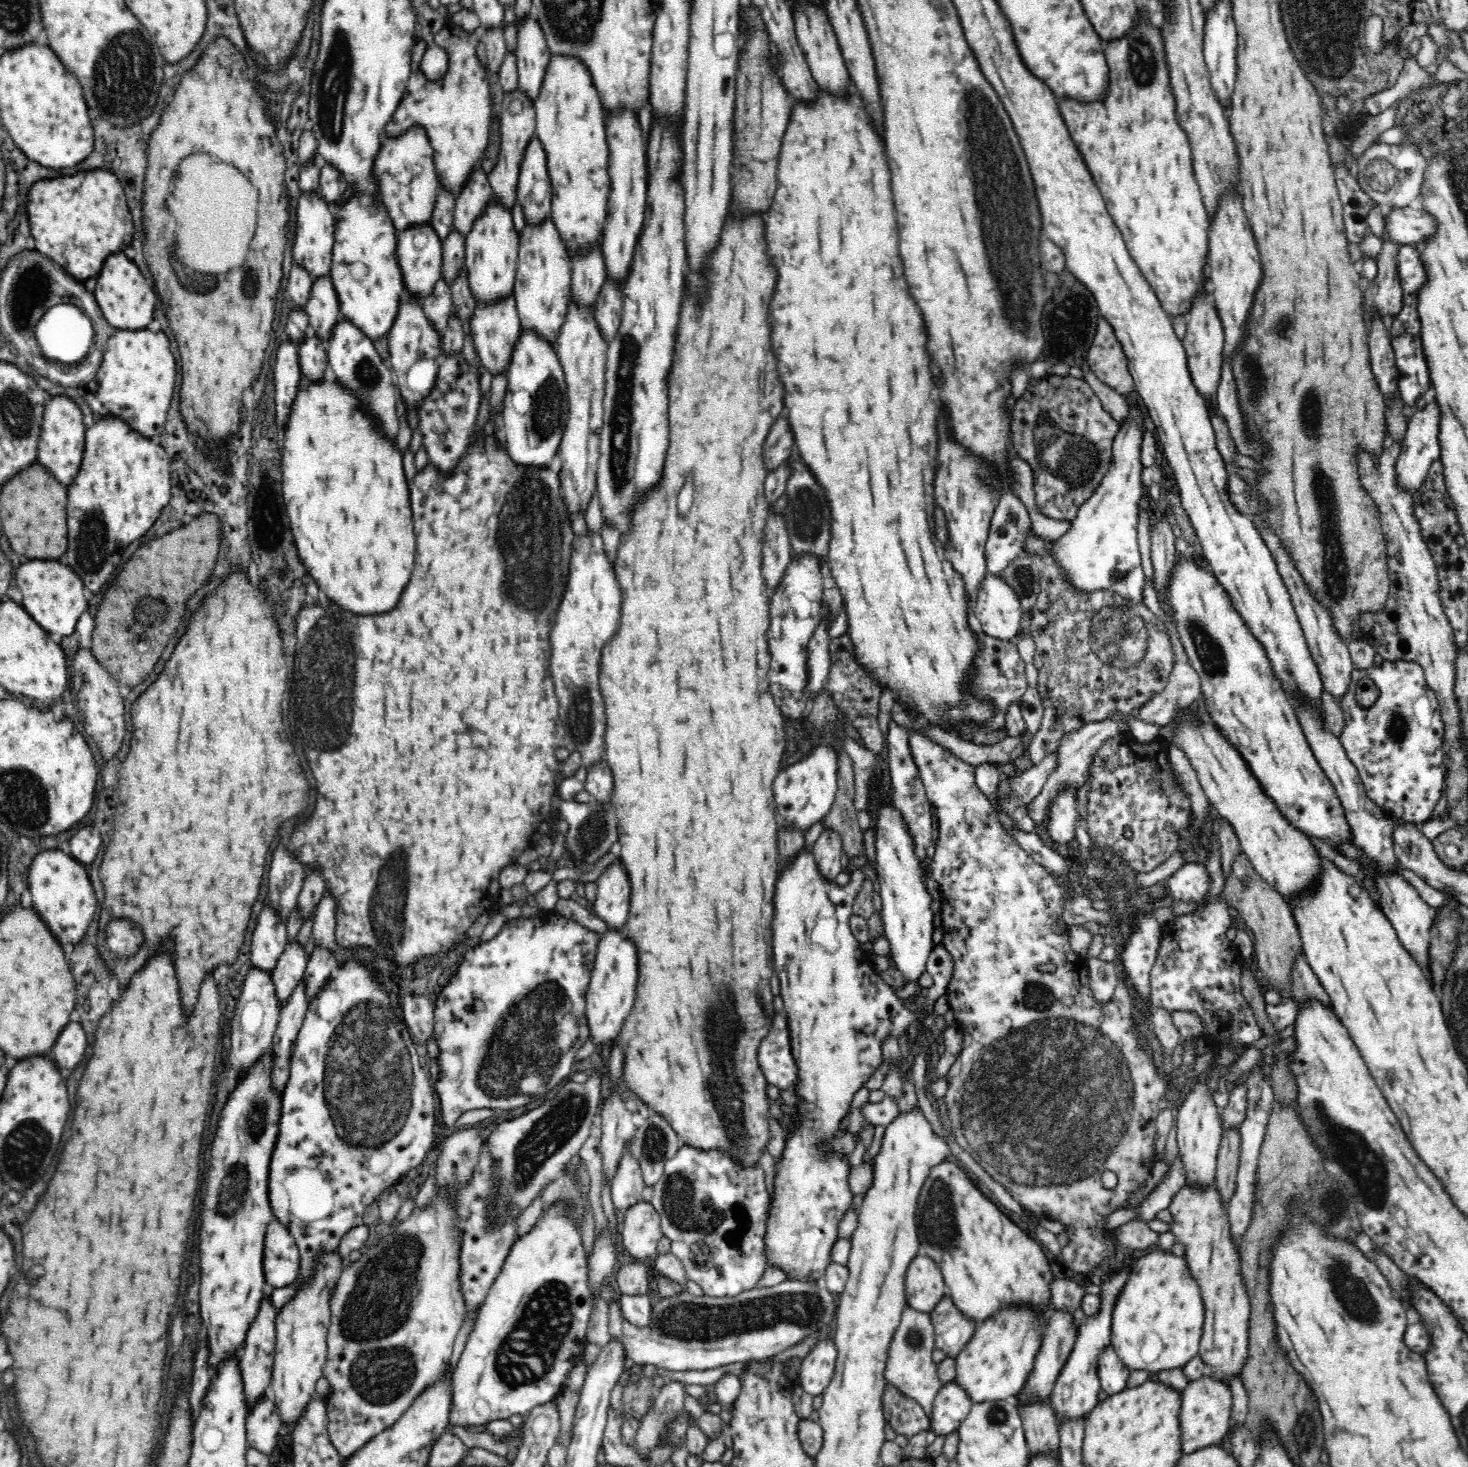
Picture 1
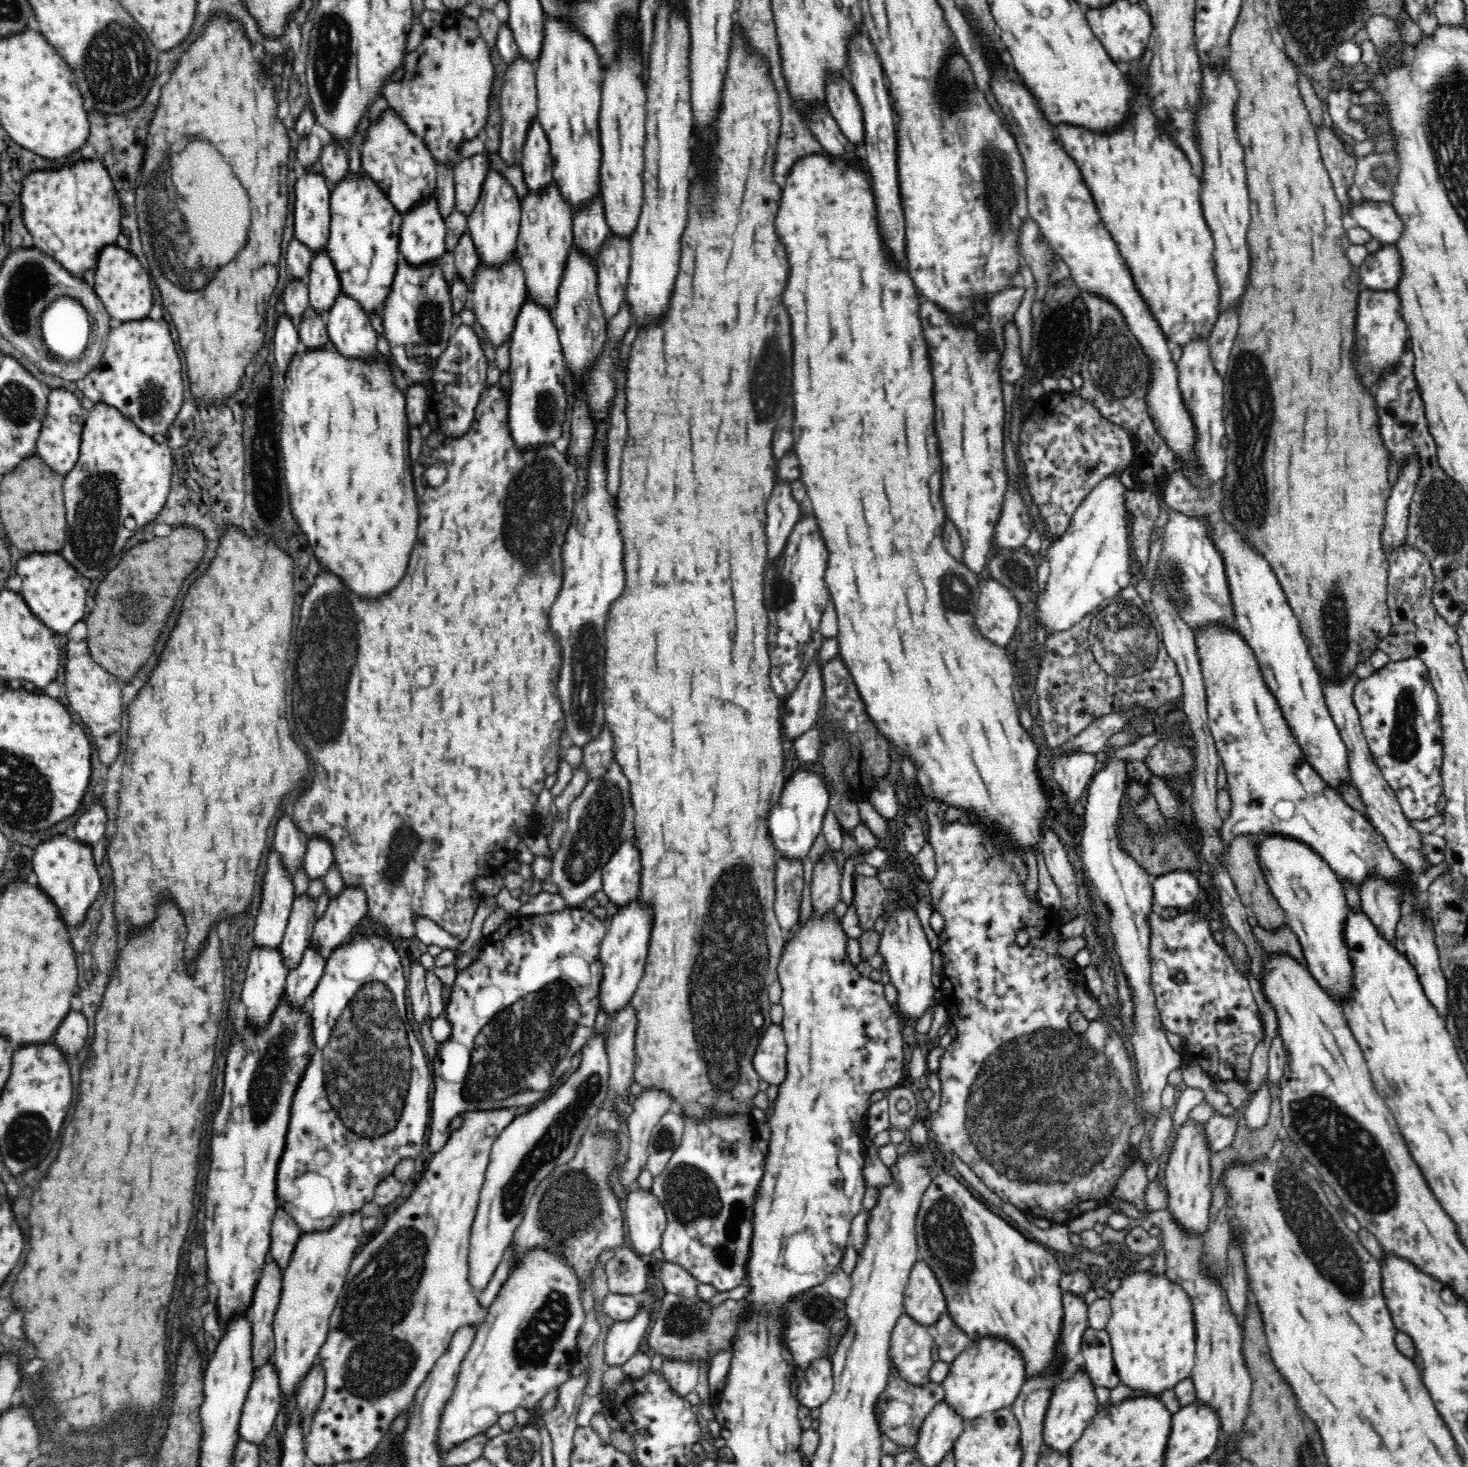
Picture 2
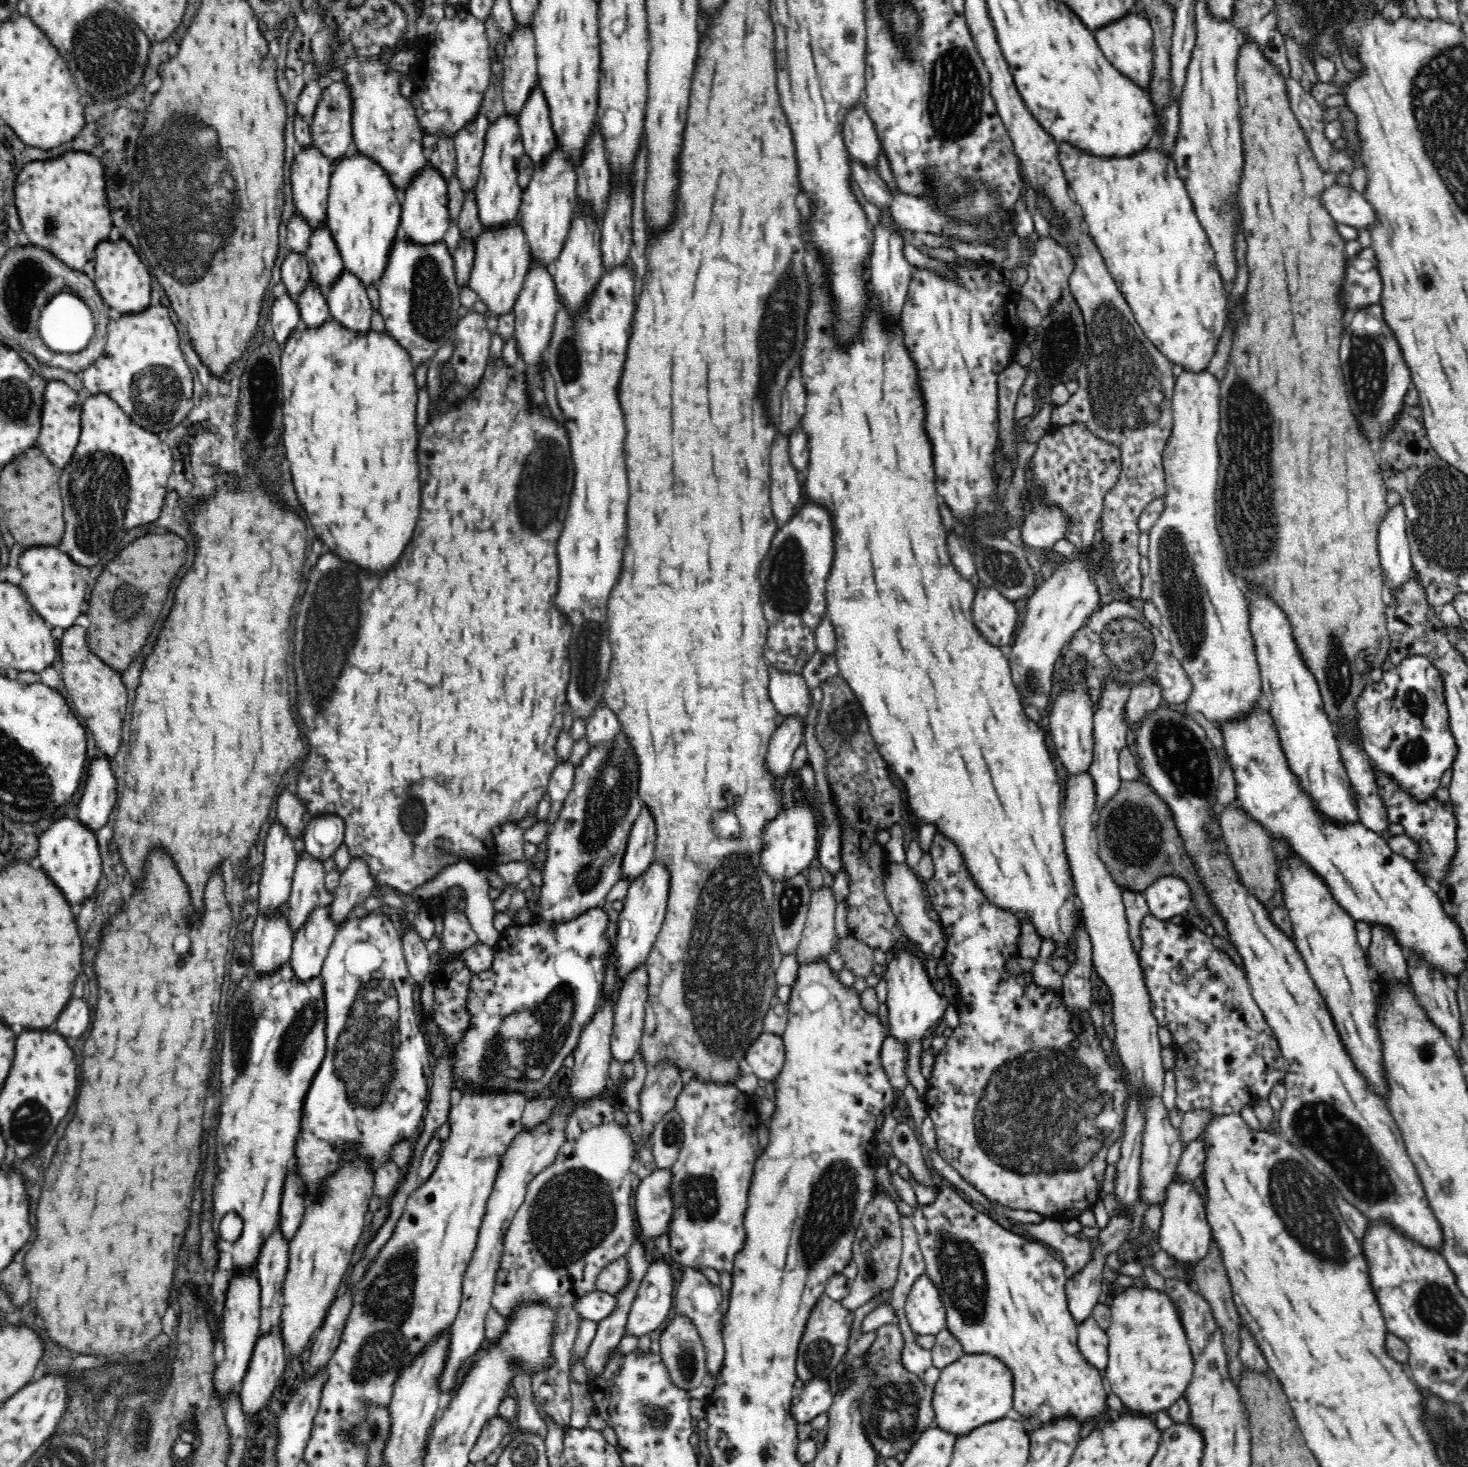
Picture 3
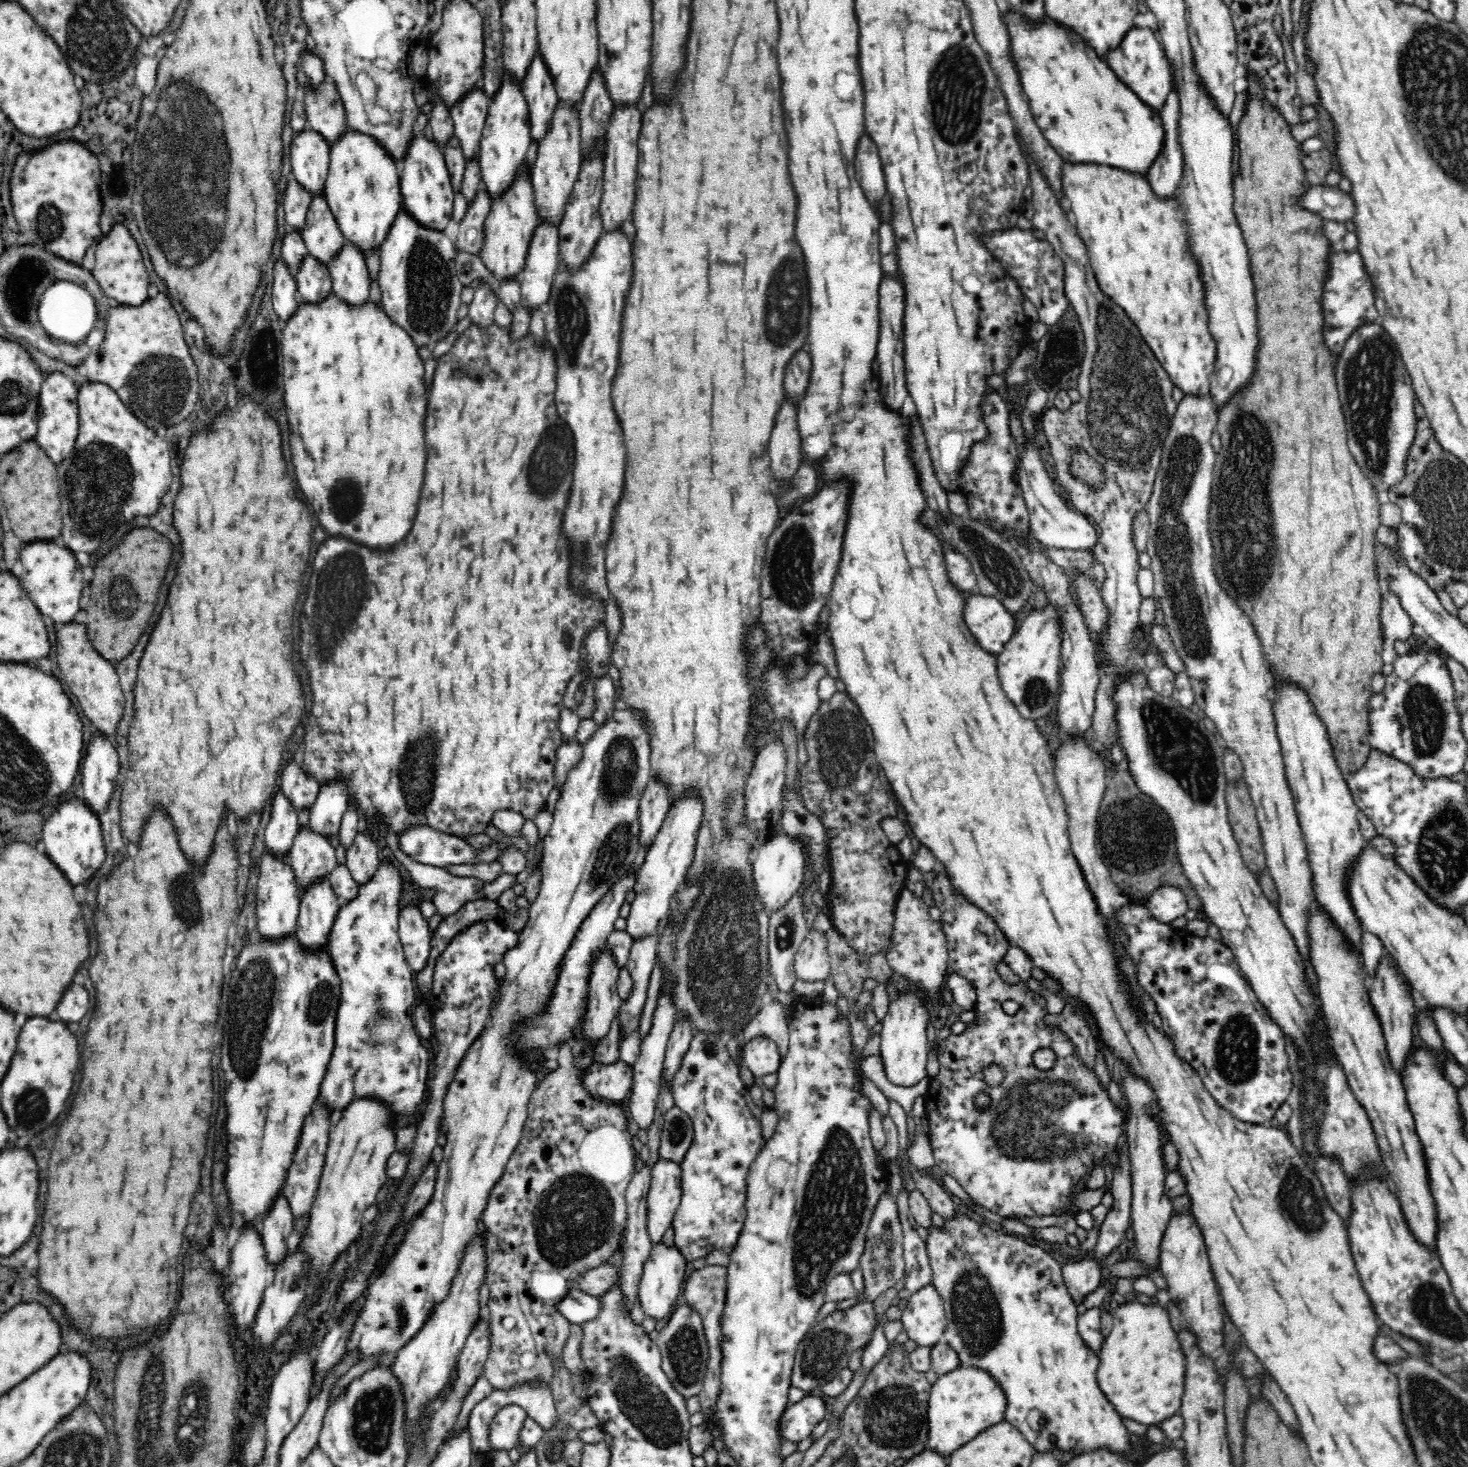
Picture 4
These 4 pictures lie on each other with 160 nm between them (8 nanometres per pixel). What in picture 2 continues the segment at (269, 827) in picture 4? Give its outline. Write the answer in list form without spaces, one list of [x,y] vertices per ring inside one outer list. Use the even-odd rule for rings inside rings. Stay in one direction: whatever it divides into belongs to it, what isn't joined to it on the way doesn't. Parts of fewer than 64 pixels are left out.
[[[272,850],[268,854],[266,866],[268,866],[268,870],[263,878],[261,903],[255,917],[253,935],[255,946],[278,947],[282,943],[289,914],[295,900],[294,885],[292,883],[292,874],[283,865],[281,854],[277,850],[276,852]]]

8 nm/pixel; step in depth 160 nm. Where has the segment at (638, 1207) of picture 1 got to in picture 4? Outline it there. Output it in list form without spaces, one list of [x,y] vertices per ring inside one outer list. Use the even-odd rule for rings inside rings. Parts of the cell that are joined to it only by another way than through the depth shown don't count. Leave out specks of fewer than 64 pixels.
[[[660,1158],[651,1170],[648,1191],[648,1236],[653,1243],[661,1242],[670,1228],[682,1196],[681,1166],[674,1161]]]

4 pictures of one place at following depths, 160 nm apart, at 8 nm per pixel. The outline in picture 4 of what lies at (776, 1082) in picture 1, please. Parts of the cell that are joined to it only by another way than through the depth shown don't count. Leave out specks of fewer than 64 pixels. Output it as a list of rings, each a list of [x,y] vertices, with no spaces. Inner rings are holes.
[[[756,1036],[748,1041],[741,1052],[746,1067],[756,1076],[778,1073],[781,1054],[777,1044],[768,1036]]]

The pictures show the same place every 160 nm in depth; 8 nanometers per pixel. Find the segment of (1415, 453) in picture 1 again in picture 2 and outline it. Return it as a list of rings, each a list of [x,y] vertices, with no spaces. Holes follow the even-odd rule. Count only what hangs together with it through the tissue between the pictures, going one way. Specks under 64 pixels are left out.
[[[1412,455],[1410,462],[1400,472],[1398,482],[1387,500],[1382,532],[1382,550],[1386,557],[1406,545],[1410,502],[1416,489],[1420,468],[1419,459]]]

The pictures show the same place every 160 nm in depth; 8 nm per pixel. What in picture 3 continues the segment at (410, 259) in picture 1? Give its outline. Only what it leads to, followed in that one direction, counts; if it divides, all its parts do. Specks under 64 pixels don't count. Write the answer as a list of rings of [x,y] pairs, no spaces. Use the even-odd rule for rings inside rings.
[[[429,163],[422,166],[422,170],[418,170],[418,174],[405,188],[397,238],[407,238],[420,245],[432,245],[434,242],[440,242],[450,224],[448,203],[447,180],[443,174]]]

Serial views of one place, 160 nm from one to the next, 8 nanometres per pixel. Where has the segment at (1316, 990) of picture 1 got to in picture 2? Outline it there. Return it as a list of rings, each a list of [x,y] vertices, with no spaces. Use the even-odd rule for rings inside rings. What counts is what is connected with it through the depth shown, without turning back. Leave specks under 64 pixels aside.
[[[1284,924],[1276,931],[1268,931],[1258,925],[1253,926],[1252,933],[1255,940],[1262,944],[1261,948],[1268,953],[1290,954],[1296,961],[1307,967],[1306,960],[1303,958],[1302,948],[1294,932]]]

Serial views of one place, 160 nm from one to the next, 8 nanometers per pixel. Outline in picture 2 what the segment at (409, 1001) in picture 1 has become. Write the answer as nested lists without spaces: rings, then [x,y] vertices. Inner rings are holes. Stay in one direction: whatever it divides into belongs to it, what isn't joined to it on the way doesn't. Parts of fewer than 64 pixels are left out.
[[[420,958],[414,960],[410,966],[410,974],[408,974],[408,998],[410,998],[410,1008],[414,1014],[414,1020],[420,1025],[422,1020],[426,1018],[426,1014],[430,1014],[430,1001],[426,989],[426,972]]]

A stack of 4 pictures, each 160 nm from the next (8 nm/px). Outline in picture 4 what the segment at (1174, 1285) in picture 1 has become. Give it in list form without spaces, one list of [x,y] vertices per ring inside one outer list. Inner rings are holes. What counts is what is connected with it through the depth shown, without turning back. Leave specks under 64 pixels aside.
[[[1137,1300],[1120,1305],[1113,1315],[1113,1327],[1098,1352],[1096,1381],[1106,1398],[1114,1405],[1123,1420],[1156,1425],[1179,1413],[1184,1392],[1184,1353],[1174,1333],[1168,1311],[1160,1305],[1140,1303]]]

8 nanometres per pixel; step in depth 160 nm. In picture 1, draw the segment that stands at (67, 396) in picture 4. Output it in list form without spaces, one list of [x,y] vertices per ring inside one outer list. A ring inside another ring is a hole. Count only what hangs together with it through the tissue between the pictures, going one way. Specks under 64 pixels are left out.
[[[54,396],[50,402],[46,402],[38,444],[38,462],[48,472],[52,472],[62,484],[70,484],[82,464],[87,428],[83,420],[82,409],[78,408],[78,404],[72,398]]]

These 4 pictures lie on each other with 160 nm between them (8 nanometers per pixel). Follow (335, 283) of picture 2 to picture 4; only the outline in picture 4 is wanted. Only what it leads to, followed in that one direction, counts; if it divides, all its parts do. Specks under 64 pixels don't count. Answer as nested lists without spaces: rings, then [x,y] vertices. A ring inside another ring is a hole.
[[[323,192],[312,195],[306,222],[300,233],[308,253],[324,264],[328,264],[334,254],[345,246],[344,233],[340,230]]]

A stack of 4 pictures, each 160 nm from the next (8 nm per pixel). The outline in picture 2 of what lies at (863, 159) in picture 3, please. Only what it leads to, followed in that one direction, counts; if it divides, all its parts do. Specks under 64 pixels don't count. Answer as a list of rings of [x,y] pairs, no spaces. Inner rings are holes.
[[[836,77],[827,80],[825,96],[829,112],[836,119],[842,134],[860,151],[865,146],[864,113],[848,78]]]

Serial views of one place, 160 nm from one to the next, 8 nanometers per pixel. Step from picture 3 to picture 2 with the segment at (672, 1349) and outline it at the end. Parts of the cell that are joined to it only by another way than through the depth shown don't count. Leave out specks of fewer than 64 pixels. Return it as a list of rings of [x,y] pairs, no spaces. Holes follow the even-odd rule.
[[[663,1358],[661,1372],[674,1392],[686,1396],[696,1388],[700,1364],[697,1360],[671,1360]]]

